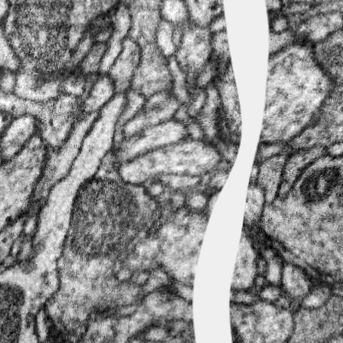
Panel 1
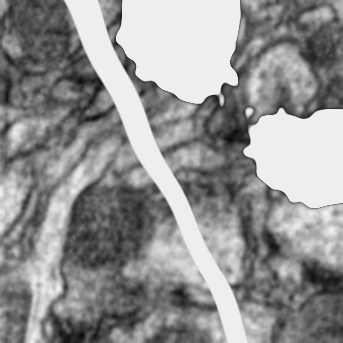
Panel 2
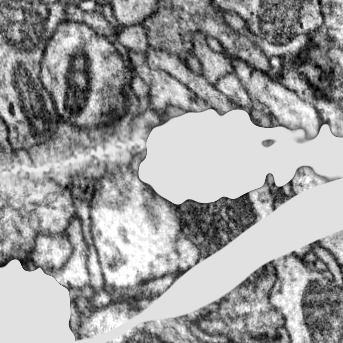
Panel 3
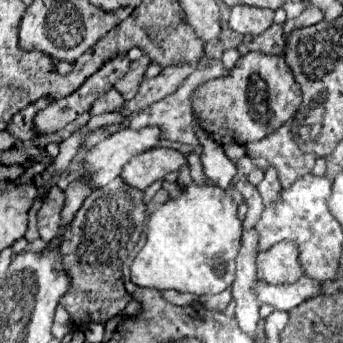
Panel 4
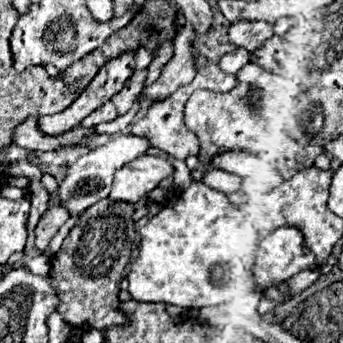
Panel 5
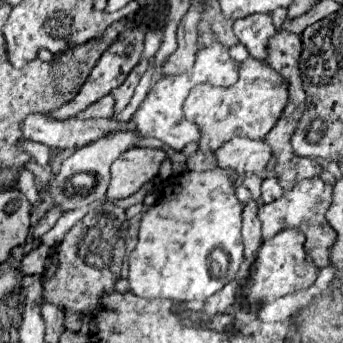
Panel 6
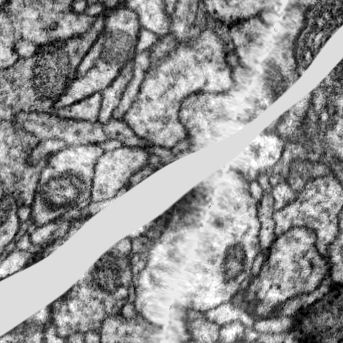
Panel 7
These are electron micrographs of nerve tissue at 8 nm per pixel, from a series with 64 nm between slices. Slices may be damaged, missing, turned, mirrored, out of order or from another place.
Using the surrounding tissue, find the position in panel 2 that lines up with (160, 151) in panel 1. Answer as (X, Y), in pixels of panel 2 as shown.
(185, 148)

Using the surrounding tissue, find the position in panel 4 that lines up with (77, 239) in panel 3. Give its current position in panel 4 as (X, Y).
(251, 255)

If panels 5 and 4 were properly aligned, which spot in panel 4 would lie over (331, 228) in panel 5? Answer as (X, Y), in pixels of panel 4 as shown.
(329, 237)

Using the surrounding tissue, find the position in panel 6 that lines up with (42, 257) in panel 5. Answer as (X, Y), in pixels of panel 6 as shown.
(44, 248)

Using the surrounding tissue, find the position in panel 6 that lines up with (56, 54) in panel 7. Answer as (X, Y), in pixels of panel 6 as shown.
(67, 55)

